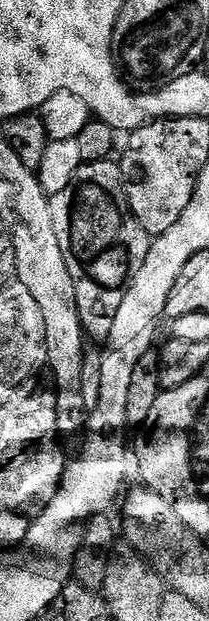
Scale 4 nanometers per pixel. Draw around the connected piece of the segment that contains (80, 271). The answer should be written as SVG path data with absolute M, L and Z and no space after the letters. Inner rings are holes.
M117 161L83 162L68 188L59 194L49 195L49 199L56 240L60 240L60 252L64 252L64 264L68 264L68 272L76 288L76 308L80 312L82 329L91 343L104 344L108 336L112 336L116 312L120 309L120 300L124 300L124 287L132 268L138 267L146 258L151 235L144 232L144 228L130 213L122 168Z

